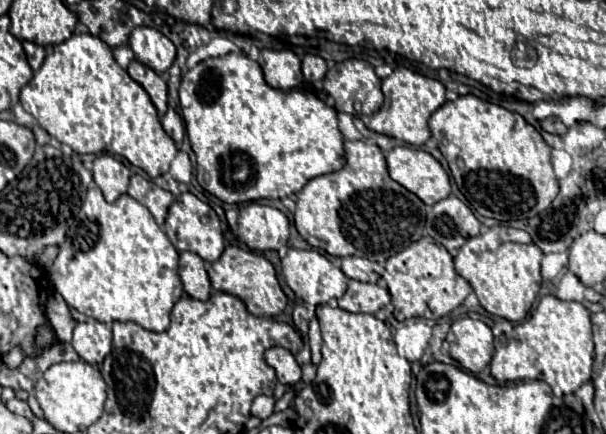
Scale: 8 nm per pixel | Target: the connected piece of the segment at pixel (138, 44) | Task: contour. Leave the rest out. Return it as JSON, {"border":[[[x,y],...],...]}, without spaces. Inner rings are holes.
{"border":[[[139,26],[129,36],[129,46],[135,54],[135,60],[145,64],[147,68],[163,74],[175,60],[175,46],[173,42],[163,36],[159,30]]]}

